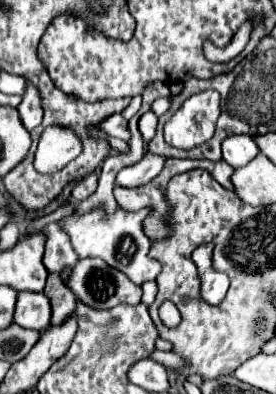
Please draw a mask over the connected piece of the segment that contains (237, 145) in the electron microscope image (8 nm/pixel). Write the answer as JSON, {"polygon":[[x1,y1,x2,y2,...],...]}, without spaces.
{"polygon":[[232,135,226,141,222,141,222,159,234,169,250,163,258,153,260,151,254,143,254,137,250,135]]}

